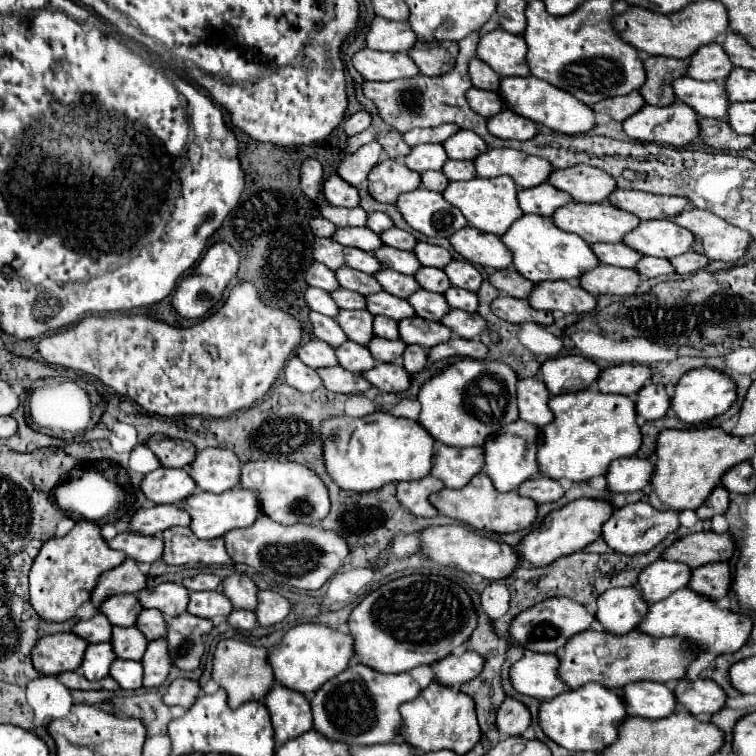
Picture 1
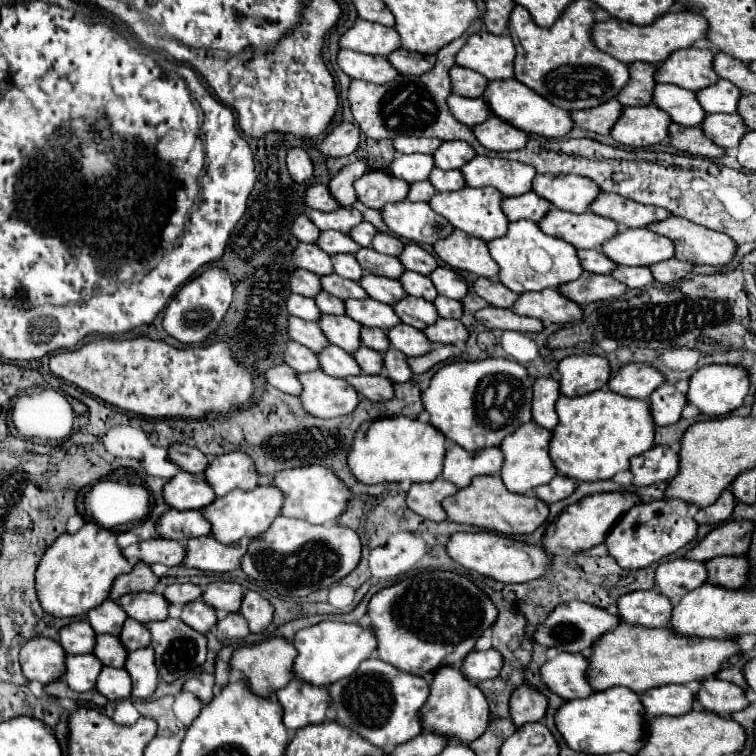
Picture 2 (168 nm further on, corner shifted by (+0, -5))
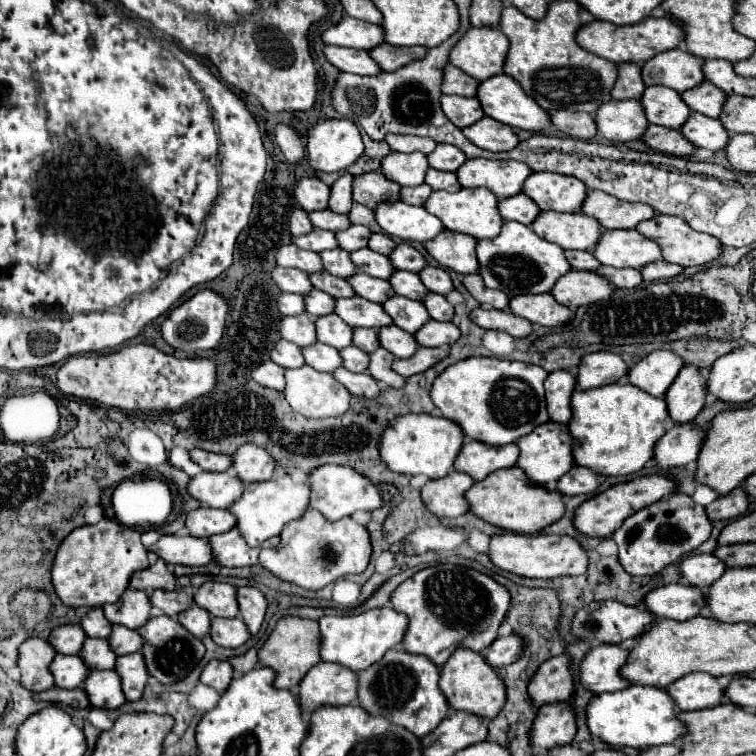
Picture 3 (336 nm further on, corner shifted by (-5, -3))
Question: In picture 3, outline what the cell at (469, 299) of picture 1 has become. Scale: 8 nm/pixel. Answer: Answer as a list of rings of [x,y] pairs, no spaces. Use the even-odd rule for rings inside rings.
[[[427,293],[427,297],[423,299],[431,319],[437,319],[437,321],[451,321],[453,319],[453,305],[439,293]]]

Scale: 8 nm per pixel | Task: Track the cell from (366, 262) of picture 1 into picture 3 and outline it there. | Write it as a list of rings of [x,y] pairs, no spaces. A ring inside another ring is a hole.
[[[345,249],[323,251],[321,259],[323,259],[323,265],[325,265],[325,271],[329,271],[331,275],[347,279],[347,277],[351,277],[351,275],[357,273],[355,263],[351,261],[351,257],[349,257],[349,253]]]

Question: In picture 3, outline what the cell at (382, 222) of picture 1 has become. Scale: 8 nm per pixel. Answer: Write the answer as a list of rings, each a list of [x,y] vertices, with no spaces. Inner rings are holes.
[[[351,225],[347,231],[337,233],[337,241],[339,241],[341,249],[347,249],[347,251],[367,247],[369,237],[371,237],[371,231],[365,229],[365,225]]]

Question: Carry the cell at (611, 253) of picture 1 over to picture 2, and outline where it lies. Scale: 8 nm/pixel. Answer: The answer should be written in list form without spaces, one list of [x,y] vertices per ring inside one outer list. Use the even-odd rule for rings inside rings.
[[[594,249],[578,251],[578,259],[580,259],[584,271],[590,271],[590,273],[610,273],[616,267],[616,263],[612,263],[600,251],[594,251]]]

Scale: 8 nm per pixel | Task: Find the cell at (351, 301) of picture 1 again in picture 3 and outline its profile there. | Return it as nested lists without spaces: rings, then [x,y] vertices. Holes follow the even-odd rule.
[[[313,289],[309,295],[305,295],[305,305],[307,305],[307,313],[315,317],[329,315],[335,311],[335,297],[329,297],[327,293]]]

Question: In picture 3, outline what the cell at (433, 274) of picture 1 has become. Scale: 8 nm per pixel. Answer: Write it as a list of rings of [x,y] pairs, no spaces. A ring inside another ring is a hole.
[[[395,271],[389,277],[391,287],[395,289],[397,295],[409,297],[409,299],[425,299],[425,295],[429,293],[429,289],[423,285],[421,277],[417,273],[409,273],[409,271]]]

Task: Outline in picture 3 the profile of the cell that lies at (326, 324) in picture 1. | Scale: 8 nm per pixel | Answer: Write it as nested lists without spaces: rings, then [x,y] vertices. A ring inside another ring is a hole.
[[[307,313],[281,319],[281,337],[297,343],[299,347],[309,347],[317,341],[315,323]]]

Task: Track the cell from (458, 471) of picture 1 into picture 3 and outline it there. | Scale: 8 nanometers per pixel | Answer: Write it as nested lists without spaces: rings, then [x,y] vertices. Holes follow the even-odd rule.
[[[465,441],[453,469],[467,473],[473,481],[485,479],[489,473],[505,467],[513,467],[517,463],[517,445],[509,443],[503,447],[491,447],[481,441]]]

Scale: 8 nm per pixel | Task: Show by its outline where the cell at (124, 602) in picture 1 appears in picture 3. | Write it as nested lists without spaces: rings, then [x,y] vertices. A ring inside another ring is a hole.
[[[95,607],[81,619],[81,627],[85,629],[87,637],[109,637],[109,631],[113,625],[105,617],[103,609]]]

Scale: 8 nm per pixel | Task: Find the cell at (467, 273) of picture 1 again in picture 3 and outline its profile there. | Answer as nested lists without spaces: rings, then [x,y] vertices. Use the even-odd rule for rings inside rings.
[[[427,265],[421,273],[421,281],[425,283],[425,287],[433,293],[439,293],[439,295],[447,295],[449,291],[453,291],[453,281],[449,277],[449,273],[441,267],[431,267]]]

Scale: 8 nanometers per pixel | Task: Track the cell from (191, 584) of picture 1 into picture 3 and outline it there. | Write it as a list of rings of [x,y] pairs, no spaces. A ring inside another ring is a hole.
[[[181,587],[175,591],[157,589],[149,595],[149,599],[151,599],[153,607],[163,611],[165,615],[177,615],[193,605],[193,589],[189,589],[189,587]]]

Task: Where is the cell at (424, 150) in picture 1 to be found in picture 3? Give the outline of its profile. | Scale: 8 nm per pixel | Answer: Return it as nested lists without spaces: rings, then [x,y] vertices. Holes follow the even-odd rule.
[[[389,153],[383,161],[383,175],[403,187],[421,185],[425,181],[425,173],[429,169],[429,161],[425,153]]]

